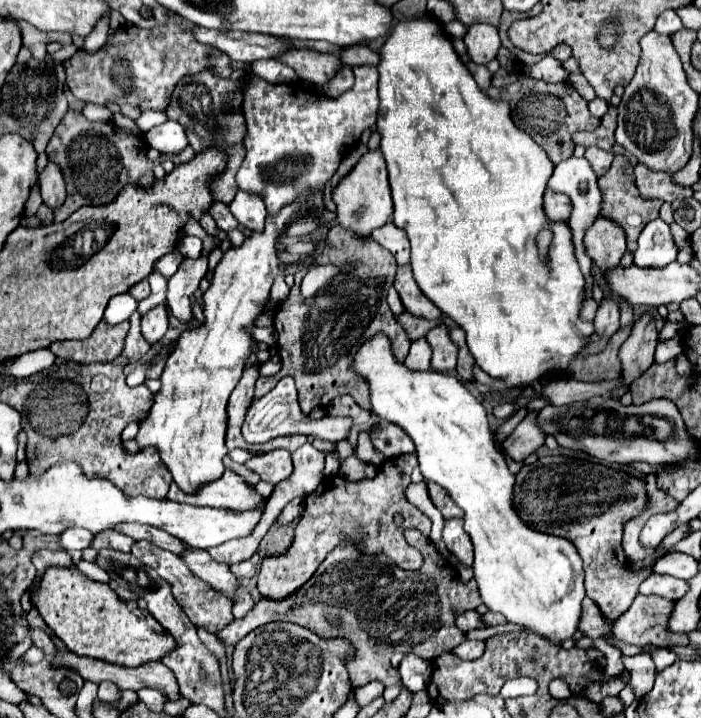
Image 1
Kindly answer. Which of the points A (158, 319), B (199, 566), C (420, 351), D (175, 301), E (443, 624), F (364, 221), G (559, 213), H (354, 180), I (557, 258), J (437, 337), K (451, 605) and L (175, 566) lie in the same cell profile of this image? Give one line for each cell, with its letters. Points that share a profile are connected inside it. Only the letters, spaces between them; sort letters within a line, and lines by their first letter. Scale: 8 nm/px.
A
B
C
D
E K
F H
G
I
J
L

